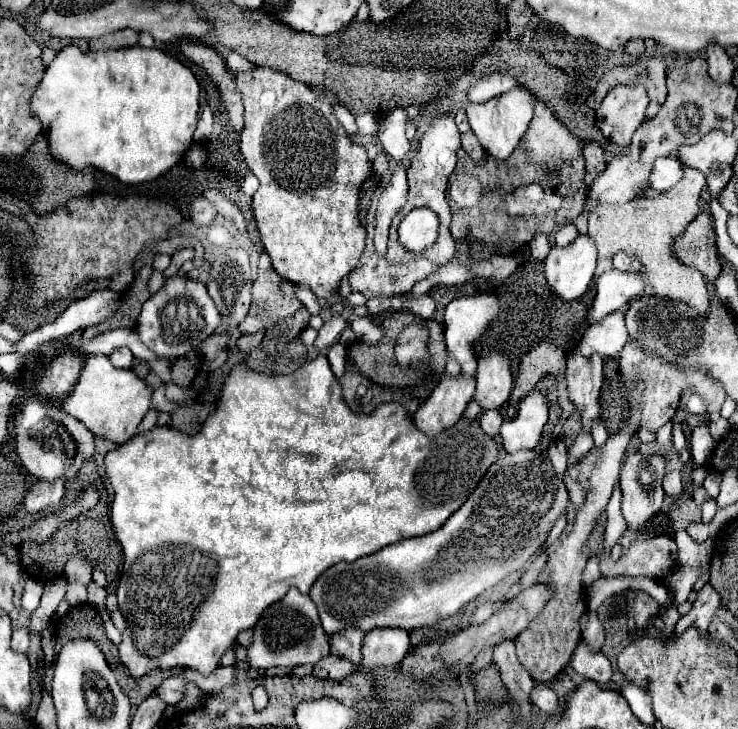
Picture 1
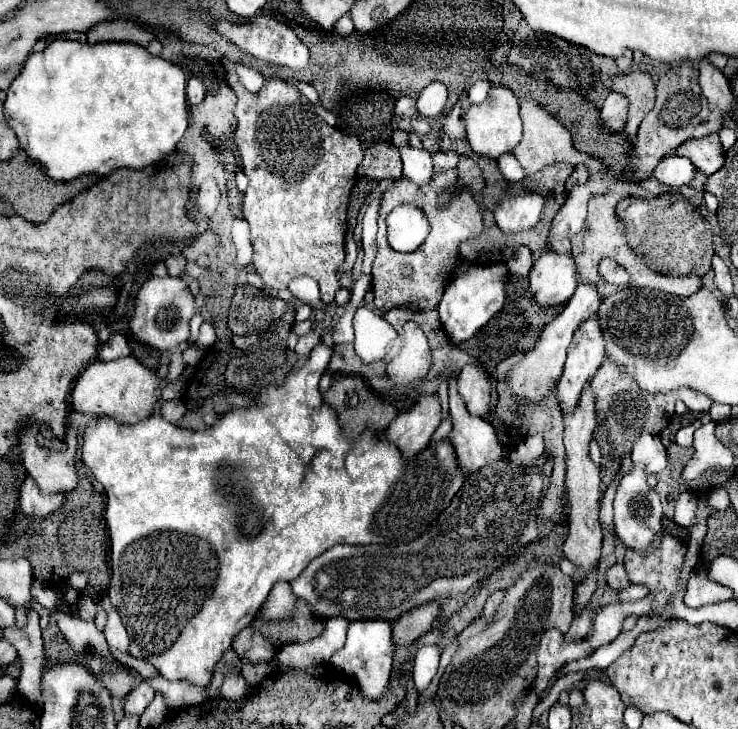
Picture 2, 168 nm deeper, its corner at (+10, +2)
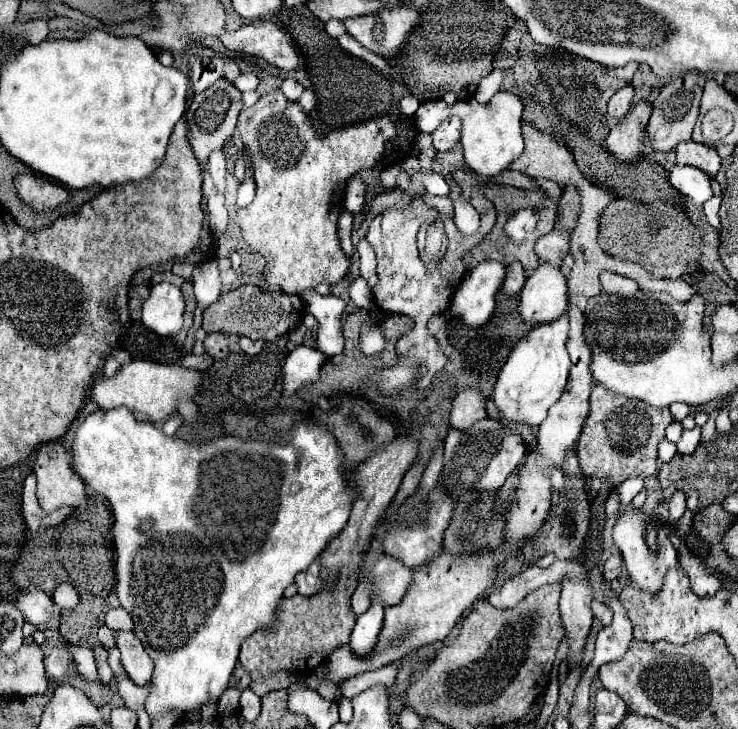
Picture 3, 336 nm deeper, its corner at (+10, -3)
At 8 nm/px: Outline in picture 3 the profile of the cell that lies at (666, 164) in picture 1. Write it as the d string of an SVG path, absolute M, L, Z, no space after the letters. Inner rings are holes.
M676 165L670 171L670 183L686 197L692 199L692 203L702 205L706 203L714 193L710 185L710 175L696 167L680 167Z

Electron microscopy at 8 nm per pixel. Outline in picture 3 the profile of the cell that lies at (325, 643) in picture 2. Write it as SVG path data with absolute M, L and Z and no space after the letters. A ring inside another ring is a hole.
M362 581L362 583L358 583L358 587L352 595L352 609L356 615L362 615L368 607L370 607L370 585L364 585L364 581Z

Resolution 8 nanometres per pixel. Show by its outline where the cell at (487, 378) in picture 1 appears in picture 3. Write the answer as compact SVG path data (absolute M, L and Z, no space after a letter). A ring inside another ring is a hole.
M466 389L466 391L458 393L456 399L452 401L452 409L448 415L448 427L466 431L484 417L486 417L484 397L476 389Z

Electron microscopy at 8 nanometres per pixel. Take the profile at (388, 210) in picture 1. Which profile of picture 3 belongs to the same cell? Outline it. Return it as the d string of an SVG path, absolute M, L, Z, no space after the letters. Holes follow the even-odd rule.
M362 239L356 249L360 255L360 277L364 277L366 283L374 287L376 285L376 257L372 253L372 247L366 243L366 239Z

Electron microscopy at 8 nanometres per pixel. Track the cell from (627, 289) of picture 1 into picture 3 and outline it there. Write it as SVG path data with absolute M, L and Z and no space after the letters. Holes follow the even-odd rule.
M564 313L558 321L532 329L526 337L522 337L514 345L506 363L498 371L496 385L492 391L492 401L496 403L498 413L502 417L512 419L514 423L526 423L530 427L538 427L544 421L548 409L562 395L568 379L570 357L568 353L564 353L566 337L568 337L568 315Z

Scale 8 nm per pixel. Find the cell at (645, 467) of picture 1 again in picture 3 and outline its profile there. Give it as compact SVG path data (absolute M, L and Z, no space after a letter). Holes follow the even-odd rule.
M626 509L616 521L614 541L624 557L624 565L628 569L630 581L638 589L656 595L664 587L666 571L672 569L674 565L678 565L678 551L674 549L668 533L664 529L664 523L656 515L646 515L642 511Z

